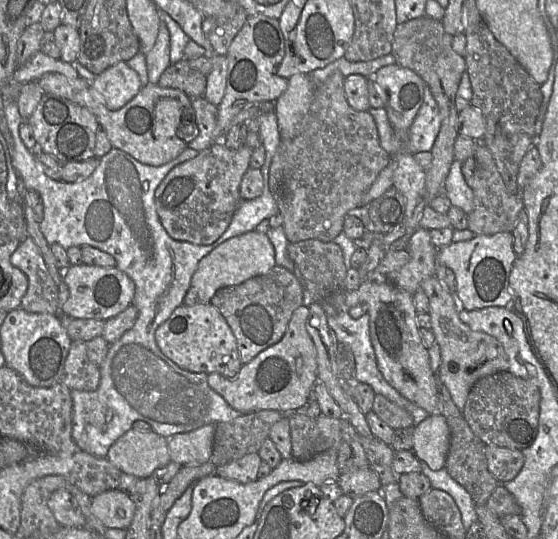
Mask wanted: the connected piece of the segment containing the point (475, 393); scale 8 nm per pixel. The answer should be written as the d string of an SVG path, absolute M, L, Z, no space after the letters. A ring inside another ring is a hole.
M503 371L483 377L472 386L461 414L485 445L522 450L536 437L540 398L537 386Z

